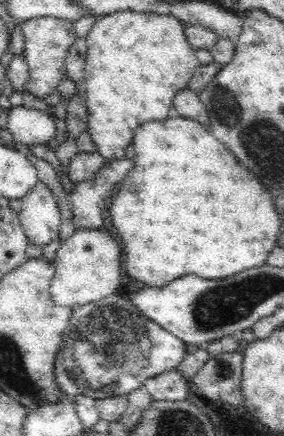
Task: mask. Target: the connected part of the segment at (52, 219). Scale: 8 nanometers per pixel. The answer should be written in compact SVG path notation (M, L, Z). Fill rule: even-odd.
M39 181L23 198L19 210L28 244L41 250L58 238L61 213L51 190Z

